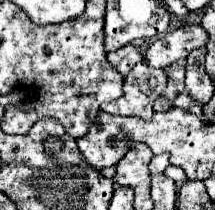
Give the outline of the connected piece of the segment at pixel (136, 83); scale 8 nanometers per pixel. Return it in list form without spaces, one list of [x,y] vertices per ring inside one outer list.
[[[146,62],[136,64],[124,80],[124,94],[116,102],[102,104],[108,114],[152,118],[152,104],[166,88],[164,70],[154,70]]]

